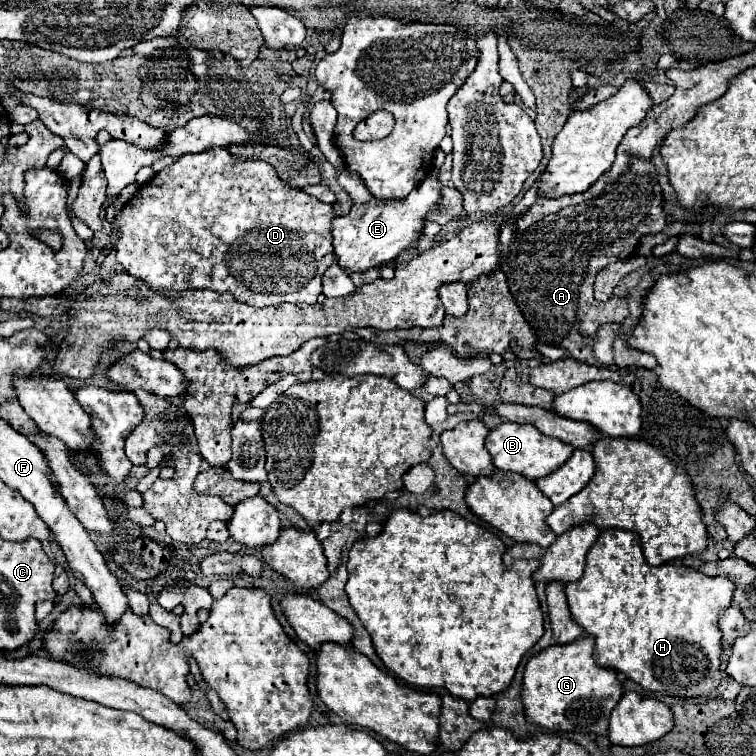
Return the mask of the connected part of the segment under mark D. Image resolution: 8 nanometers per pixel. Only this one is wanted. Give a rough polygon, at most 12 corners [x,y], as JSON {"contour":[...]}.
{"contour":[[224,148],[116,214],[152,290],[314,304],[330,204]]}

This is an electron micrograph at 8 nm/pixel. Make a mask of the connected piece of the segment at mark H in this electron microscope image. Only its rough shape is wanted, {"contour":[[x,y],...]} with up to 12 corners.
{"contour":[[604,530],[566,586],[594,660],[678,698],[720,684],[734,582]]}

